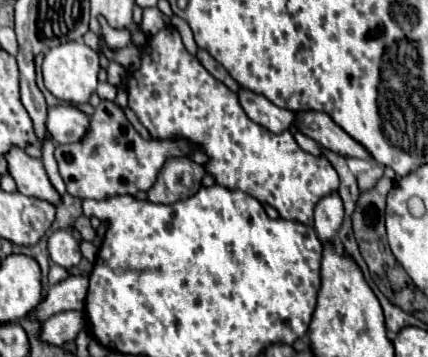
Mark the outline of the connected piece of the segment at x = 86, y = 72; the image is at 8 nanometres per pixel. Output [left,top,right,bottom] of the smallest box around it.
[42,41,100,105]

